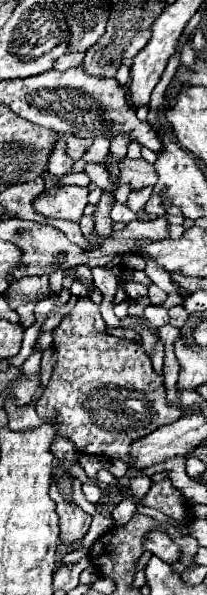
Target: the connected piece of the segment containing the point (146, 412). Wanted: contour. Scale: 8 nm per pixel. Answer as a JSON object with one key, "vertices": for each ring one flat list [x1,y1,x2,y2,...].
{"vertices":[[90,297,78,299,72,313,58,325,58,329,54,331,54,351,58,355,56,369,50,377,50,383,46,385,44,395,36,403,36,413,42,421,54,423,58,435,70,439,80,453,124,459,124,463,130,465,130,445,134,441,182,417,182,407,168,403,164,377,152,369,150,357,146,355,142,345,112,337,106,331,106,323,100,315,98,305,92,303]]}

